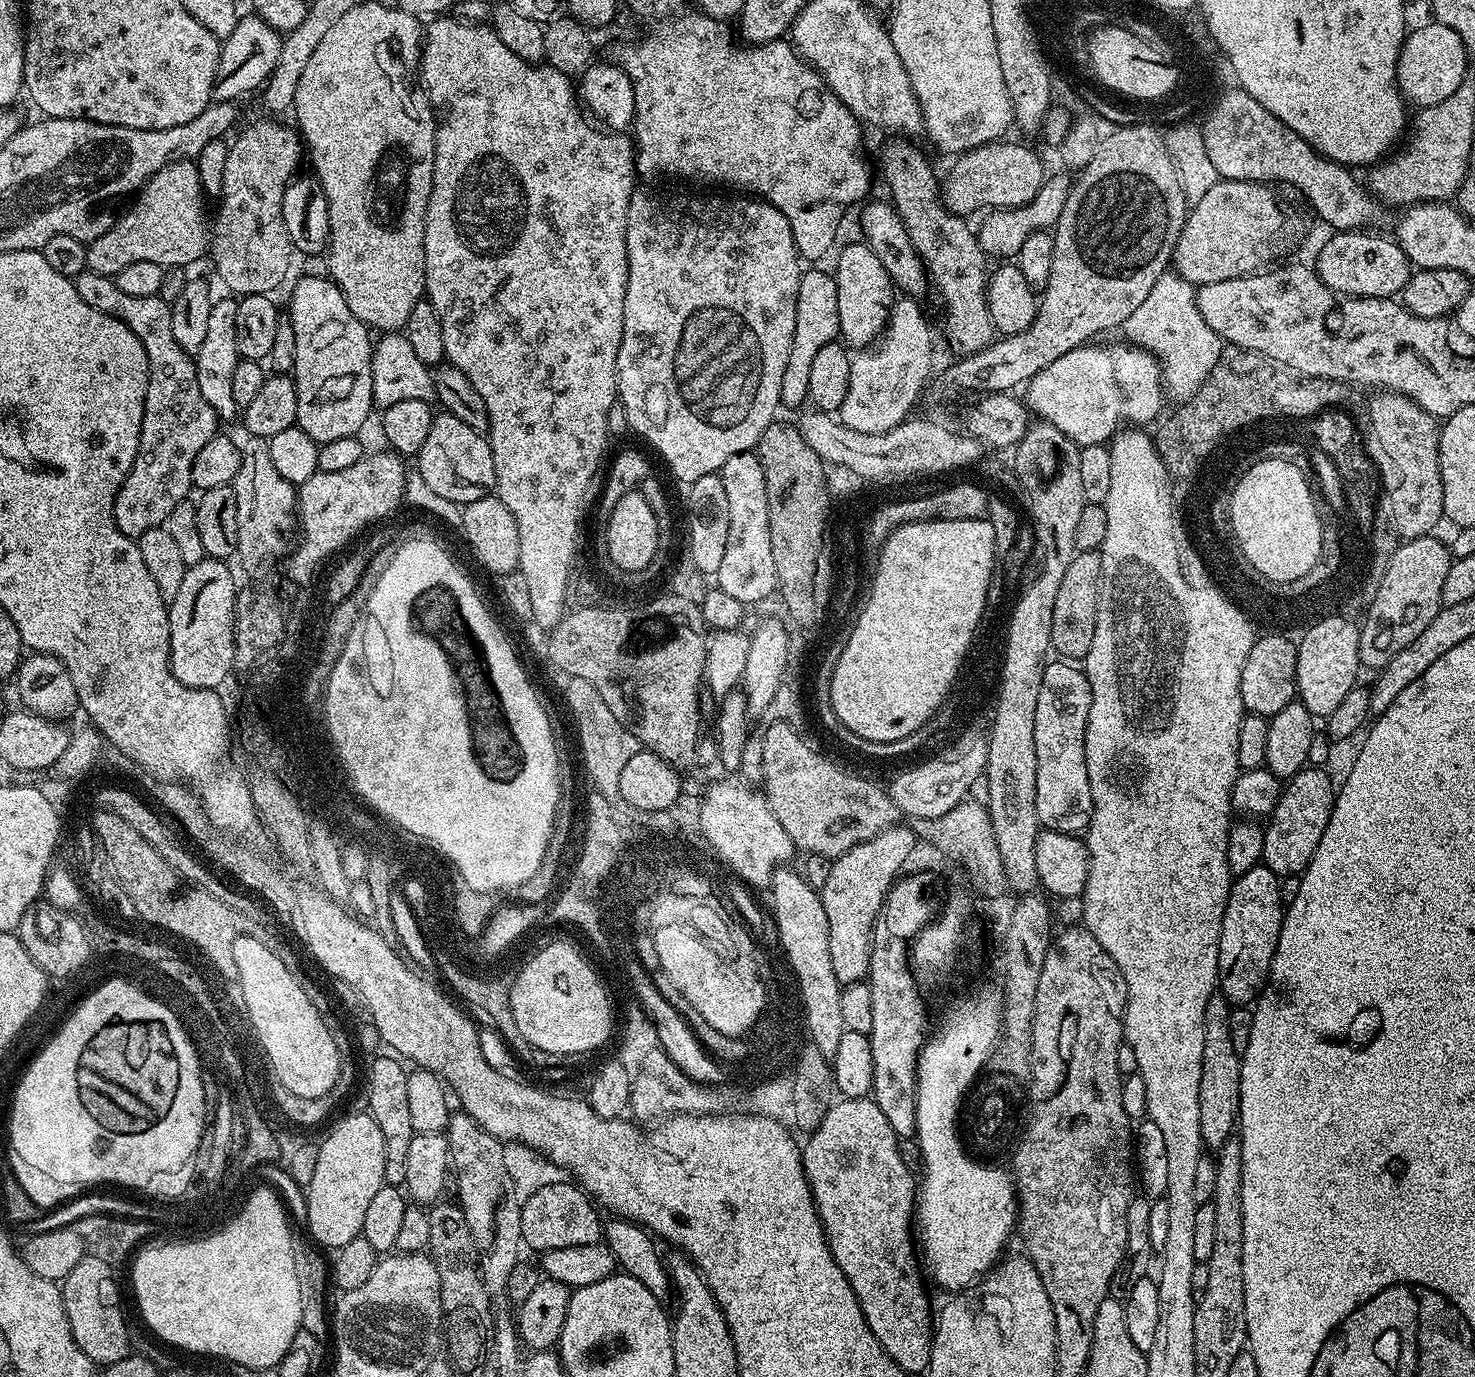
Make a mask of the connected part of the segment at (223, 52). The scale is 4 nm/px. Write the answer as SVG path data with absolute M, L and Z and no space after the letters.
M255 14L241 15L238 26L234 26L234 34L227 36L220 46L218 70L212 83L213 101L239 101L240 96L247 92L255 93L276 69L281 39L281 33L269 26L262 17Z

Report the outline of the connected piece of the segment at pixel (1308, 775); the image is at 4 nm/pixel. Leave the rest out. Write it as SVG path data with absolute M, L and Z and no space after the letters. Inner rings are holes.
M1306 766L1283 785L1276 808L1267 817L1264 828L1263 863L1271 872L1283 878L1303 873L1322 834L1326 834L1326 822L1330 822L1332 807L1336 804L1337 789L1323 767Z

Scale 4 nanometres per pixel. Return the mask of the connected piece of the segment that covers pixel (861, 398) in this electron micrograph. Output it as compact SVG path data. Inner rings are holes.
M900 298L892 305L892 311L888 314L888 324L878 339L871 346L857 351L852 356L850 366L850 390L846 390L845 401L842 402L838 411L838 418L850 430L862 433L863 436L870 434L884 434L894 430L903 420L913 415L912 407L916 399L925 391L926 385L933 375L932 368L932 332L928 329L928 322L923 312L912 298Z

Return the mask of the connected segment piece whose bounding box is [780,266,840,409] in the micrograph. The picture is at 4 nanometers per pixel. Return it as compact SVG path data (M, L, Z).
M820 266L803 273L798 286L798 302L796 303L796 317L794 318L794 342L790 346L790 358L786 361L786 374L782 374L782 388L780 402L786 409L796 408L807 401L810 386L810 365L818 355L822 346L833 343L840 336L838 322L838 286L835 275L831 271L823 272Z

